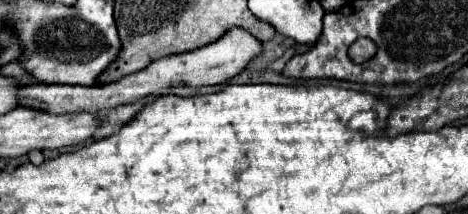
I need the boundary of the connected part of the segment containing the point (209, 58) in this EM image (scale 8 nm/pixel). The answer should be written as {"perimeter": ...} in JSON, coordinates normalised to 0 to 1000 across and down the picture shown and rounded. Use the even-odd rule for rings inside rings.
{"perimeter":[[[489,131],[464,196],[434,215],[412,243],[357,262],[344,280],[331,280],[310,327],[297,327],[288,346],[276,346],[250,383],[220,393],[220,402],[152,402],[152,393],[62,393],[45,402],[36,439],[36,477],[49,505],[75,505],[105,533],[147,533],[147,523],[190,523],[207,533],[212,514],[233,514],[259,486],[288,477],[297,458],[310,458],[314,439],[344,430],[361,402],[459,402],[494,374],[506,355],[541,271],[549,271],[562,234],[562,206],[536,168],[528,140],[515,131]]]}

